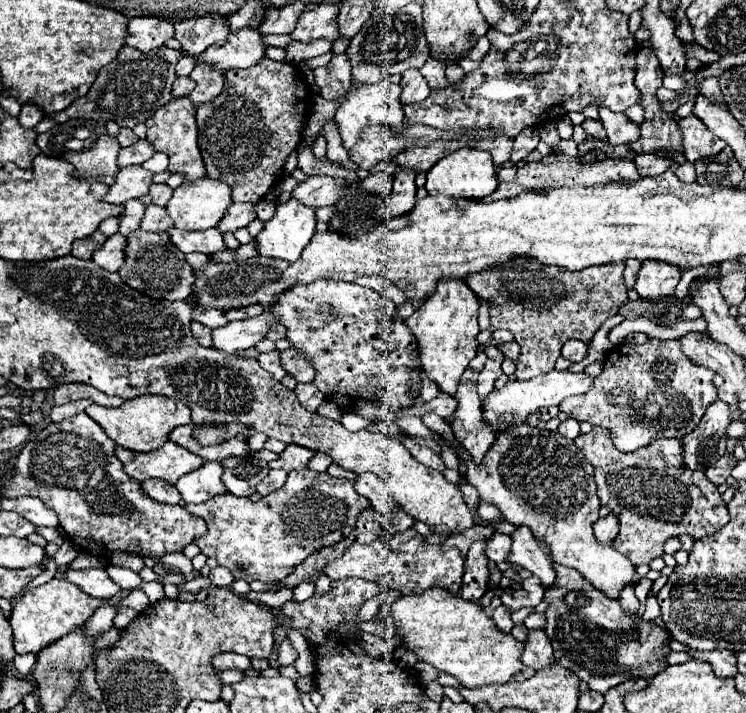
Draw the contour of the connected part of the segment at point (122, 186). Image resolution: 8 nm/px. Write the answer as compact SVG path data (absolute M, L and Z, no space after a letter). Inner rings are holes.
M140 165L120 167L118 175L114 177L114 183L110 185L104 199L108 203L120 203L122 205L130 199L138 199L138 197L146 195L150 183L152 183L152 173L146 171L144 167L140 167Z

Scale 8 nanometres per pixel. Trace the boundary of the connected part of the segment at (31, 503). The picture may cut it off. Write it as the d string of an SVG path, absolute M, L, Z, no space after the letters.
M20 497L20 499L2 499L2 509L14 511L28 519L34 525L42 527L58 527L58 517L50 507L46 507L38 497Z

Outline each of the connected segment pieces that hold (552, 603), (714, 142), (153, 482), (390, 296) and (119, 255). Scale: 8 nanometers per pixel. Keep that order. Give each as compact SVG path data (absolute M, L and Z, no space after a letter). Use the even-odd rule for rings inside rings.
M554 565L554 571L554 587L544 589L544 601L548 603L544 611L544 631L552 641L556 663L574 671L580 681L602 695L628 679L642 677L650 681L666 667L662 659L670 653L670 647L664 627L646 623L644 619L624 617L620 601L608 599L602 591L596 591L578 571L564 565Z
M696 115L680 119L682 139L684 139L684 157L694 163L700 157L718 155L726 147L722 139L718 139Z
M146 479L144 483L142 483L142 491L150 497L150 499L154 499L154 501L158 501L158 503L168 503L168 505L178 505L180 503L180 493L178 493L178 489L174 487L174 485L168 485L166 481L160 481L160 479Z
M386 283L386 287L384 287L384 293L382 293L382 295L384 295L390 303L394 303L396 307L408 301L408 297L406 297L402 291L398 291L396 287L392 287L392 289L390 289L390 283Z
M116 233L108 237L98 251L94 251L92 261L102 265L102 269L106 271L118 271L124 263L124 245L126 245L126 237Z

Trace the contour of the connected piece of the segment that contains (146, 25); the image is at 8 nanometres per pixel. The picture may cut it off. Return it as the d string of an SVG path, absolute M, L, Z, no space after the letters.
M134 17L128 21L128 37L124 43L138 51L152 51L162 47L174 35L174 27L158 17Z

